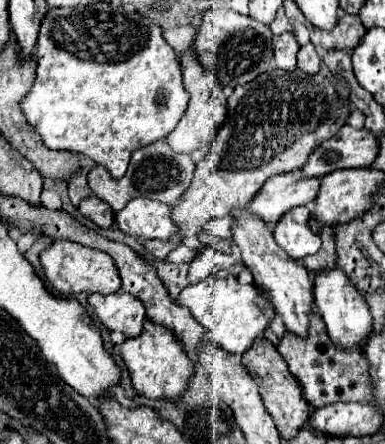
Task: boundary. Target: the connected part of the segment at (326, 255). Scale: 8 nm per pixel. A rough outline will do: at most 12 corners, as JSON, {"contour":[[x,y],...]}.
{"contour":[[311,218],[311,228],[323,240],[319,252],[303,262],[311,272],[335,268],[333,226]]}

